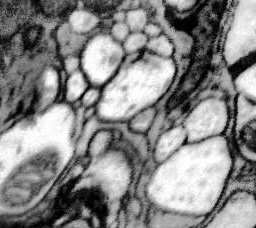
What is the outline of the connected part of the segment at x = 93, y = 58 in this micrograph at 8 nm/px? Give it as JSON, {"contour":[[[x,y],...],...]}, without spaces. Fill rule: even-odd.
{"contour":[[[108,30],[90,36],[82,50],[82,72],[92,86],[102,88],[118,72],[126,52]]]}

